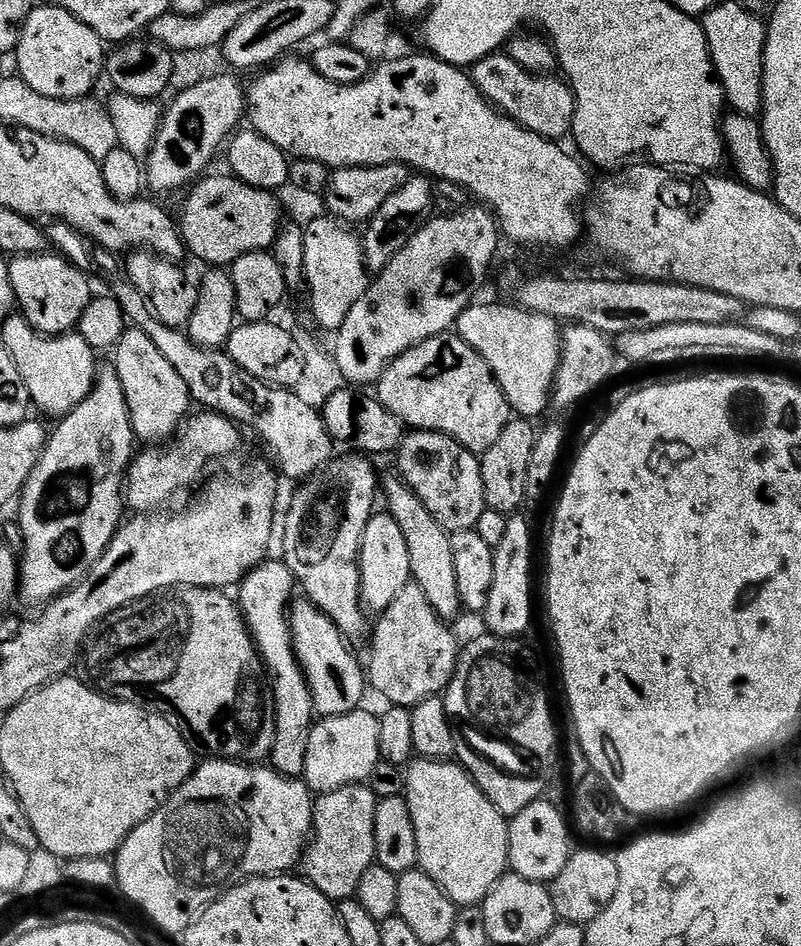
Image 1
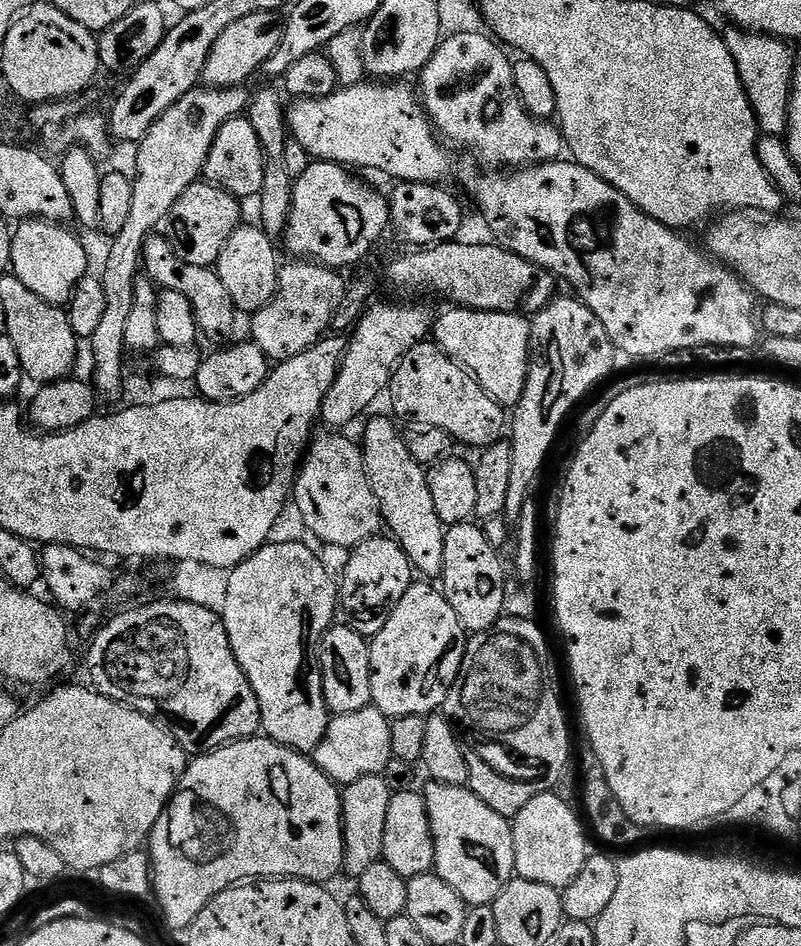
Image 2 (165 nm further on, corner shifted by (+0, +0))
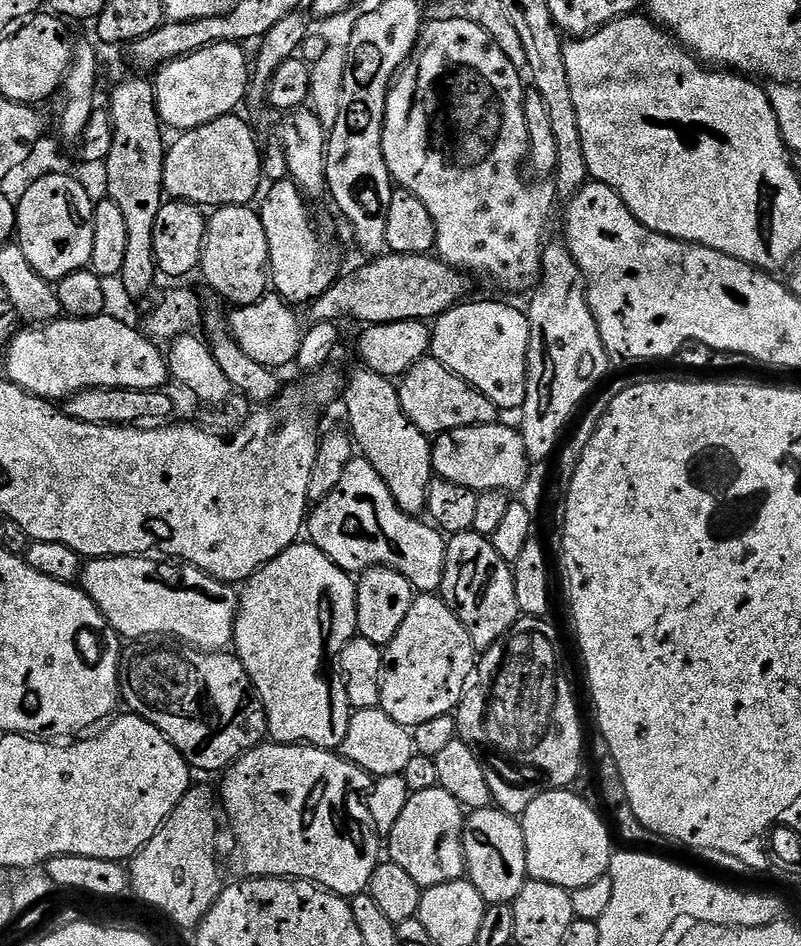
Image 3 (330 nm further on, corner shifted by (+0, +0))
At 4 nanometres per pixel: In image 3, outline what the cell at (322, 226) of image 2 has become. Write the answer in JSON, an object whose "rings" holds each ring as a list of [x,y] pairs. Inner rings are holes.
{"rings":[[[290,178],[277,180],[271,185],[268,193],[263,193],[258,204],[262,230],[266,230],[266,242],[268,243],[268,271],[270,273],[270,284],[275,295],[287,300],[293,306],[307,306],[316,300],[338,279],[336,264],[328,257],[328,252],[324,249],[324,244],[320,241],[320,236],[316,233],[316,228],[312,225],[312,216],[308,213],[308,204],[305,193]]]}

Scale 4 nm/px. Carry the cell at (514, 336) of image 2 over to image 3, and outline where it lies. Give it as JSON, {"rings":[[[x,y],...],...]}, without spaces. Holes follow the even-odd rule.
{"rings":[[[480,300],[477,304],[461,302],[437,316],[432,329],[431,359],[442,362],[446,370],[458,374],[476,388],[498,410],[515,413],[526,402],[528,385],[528,343],[530,326],[523,311],[499,304],[496,300]]]}

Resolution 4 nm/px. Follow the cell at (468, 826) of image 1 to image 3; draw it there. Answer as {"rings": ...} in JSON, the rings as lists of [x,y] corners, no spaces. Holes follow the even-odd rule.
{"rings":[[[495,806],[475,809],[464,821],[464,867],[485,905],[511,904],[529,879],[523,823]]]}

